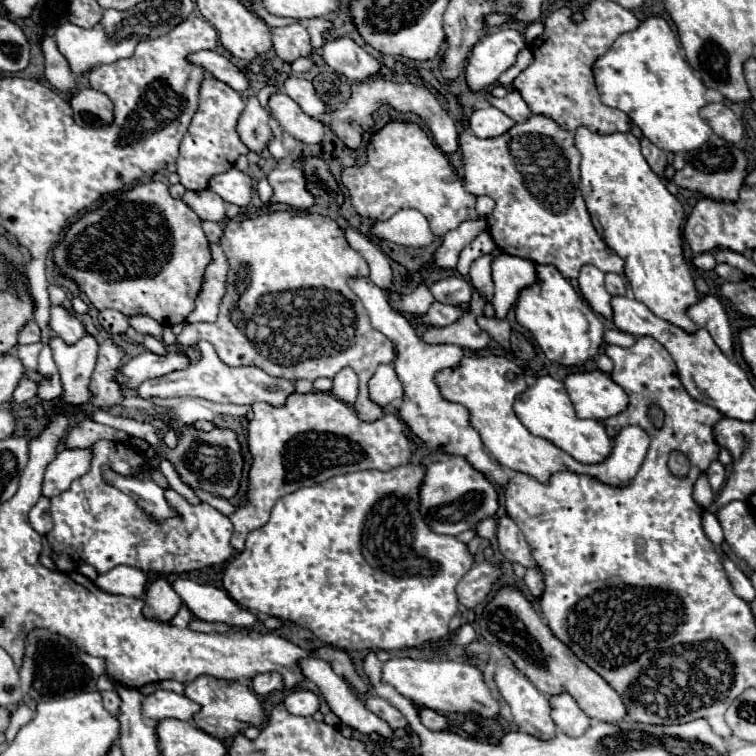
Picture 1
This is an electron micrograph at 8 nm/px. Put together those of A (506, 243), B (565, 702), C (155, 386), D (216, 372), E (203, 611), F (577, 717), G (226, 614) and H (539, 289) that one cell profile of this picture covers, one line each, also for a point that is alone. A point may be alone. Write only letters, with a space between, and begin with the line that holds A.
A
B F
C D
E G
H

